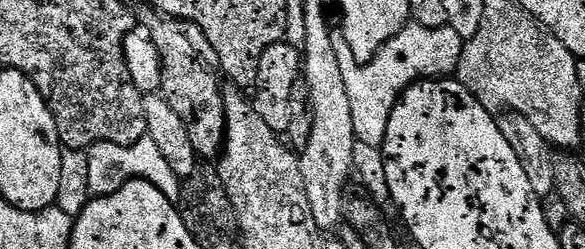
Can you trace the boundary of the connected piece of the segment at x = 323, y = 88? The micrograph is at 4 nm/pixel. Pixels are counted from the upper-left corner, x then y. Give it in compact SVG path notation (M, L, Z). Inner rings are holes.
M311 17L307 24L307 42L304 49L304 78L308 83L308 106L312 111L312 118L314 114L314 127L310 130L310 143L306 146L306 151L301 151L300 161L302 164L302 175L304 176L304 184L306 185L306 191L308 192L308 200L312 204L312 212L314 213L314 219L319 222L319 224L325 224L326 222L330 226L334 226L338 221L343 221L344 218L344 197L342 198L342 193L346 190L346 181L349 180L350 176L355 173L354 162L353 162L353 150L356 143L354 136L354 121L352 120L352 104L350 103L350 97L348 96L348 88L346 87L345 74L342 71L343 59L338 58L338 54L334 51L334 42L330 39L330 26L322 18Z

